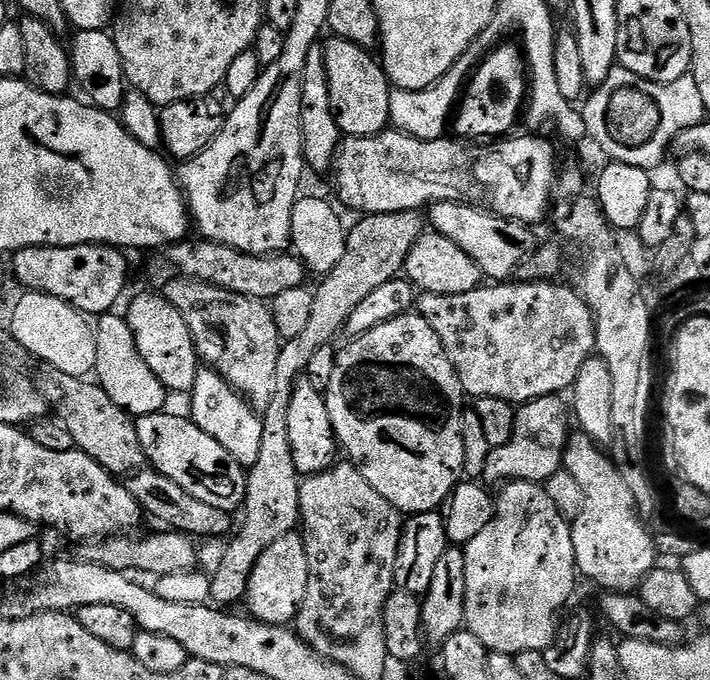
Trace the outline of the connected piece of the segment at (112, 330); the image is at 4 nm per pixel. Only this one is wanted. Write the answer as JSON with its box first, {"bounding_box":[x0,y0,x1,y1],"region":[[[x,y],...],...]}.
{"bounding_box":[94,314,170,418],"region":[[[105,314],[95,321],[94,331],[96,334],[96,359],[95,379],[102,390],[110,396],[114,405],[121,407],[133,418],[165,411],[164,404],[170,399],[170,393],[164,387],[163,382],[146,366],[142,354],[138,354],[134,334],[130,330],[127,319],[123,315]]]}

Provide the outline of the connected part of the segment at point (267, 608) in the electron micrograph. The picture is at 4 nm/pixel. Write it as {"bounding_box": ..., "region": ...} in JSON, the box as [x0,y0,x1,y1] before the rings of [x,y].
{"bounding_box":[243,531,308,625],"region":[[[299,531],[288,532],[278,538],[274,546],[264,551],[250,574],[248,593],[243,598],[243,603],[248,604],[247,615],[264,624],[291,625],[302,606],[302,598],[306,598],[307,581],[308,563],[304,537]]]}

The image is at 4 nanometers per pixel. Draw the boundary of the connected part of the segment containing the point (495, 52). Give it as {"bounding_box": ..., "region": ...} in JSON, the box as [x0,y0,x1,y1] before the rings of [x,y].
{"bounding_box":[454,42,530,142],"region":[[[504,42],[488,52],[475,65],[475,69],[463,89],[462,99],[454,112],[457,137],[468,142],[484,142],[487,141],[484,140],[487,136],[504,138],[513,131],[511,128],[519,122],[520,112],[522,116],[526,108],[530,80],[523,67],[521,67],[522,69],[512,68],[512,63],[518,58],[520,60],[522,56],[521,49],[516,44],[515,46]]]}

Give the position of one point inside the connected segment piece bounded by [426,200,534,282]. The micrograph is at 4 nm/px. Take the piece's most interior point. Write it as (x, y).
(499, 245)

